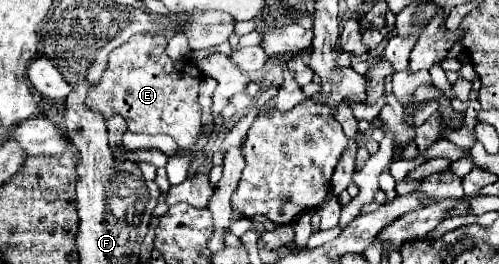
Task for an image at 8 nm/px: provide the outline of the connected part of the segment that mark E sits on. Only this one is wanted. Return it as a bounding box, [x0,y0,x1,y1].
[86,34,202,150]

